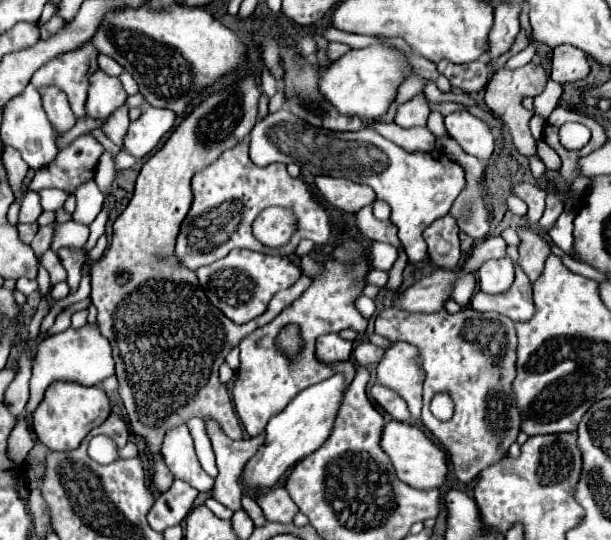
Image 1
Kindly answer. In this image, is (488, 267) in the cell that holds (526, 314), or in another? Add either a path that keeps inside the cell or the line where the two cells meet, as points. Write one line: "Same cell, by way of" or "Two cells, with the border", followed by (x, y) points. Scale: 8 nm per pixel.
Two cells, with the border (478, 290), (486, 292), (486, 294), (498, 295), (499, 293), (508, 290), (508, 288), (510, 288), (510, 286), (513, 284), (515, 278)

